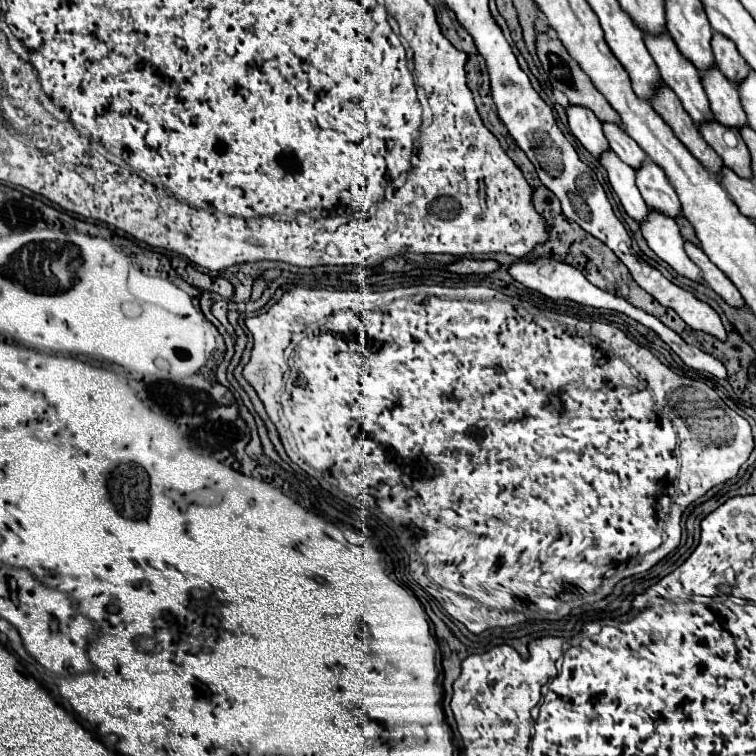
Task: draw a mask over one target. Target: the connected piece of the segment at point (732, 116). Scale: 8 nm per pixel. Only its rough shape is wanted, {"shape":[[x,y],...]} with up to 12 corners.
{"shape":[[718,66],[702,72],[714,118],[730,128],[746,124],[736,84]]}

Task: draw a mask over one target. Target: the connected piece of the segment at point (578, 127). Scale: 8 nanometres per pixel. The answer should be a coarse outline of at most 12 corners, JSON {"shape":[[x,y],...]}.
{"shape":[[568,104],[570,132],[598,158],[608,140],[596,114]]}

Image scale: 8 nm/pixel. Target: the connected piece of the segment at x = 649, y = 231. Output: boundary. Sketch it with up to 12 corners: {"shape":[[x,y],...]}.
{"shape":[[650,208],[644,240],[678,274],[702,282],[668,214]]}

